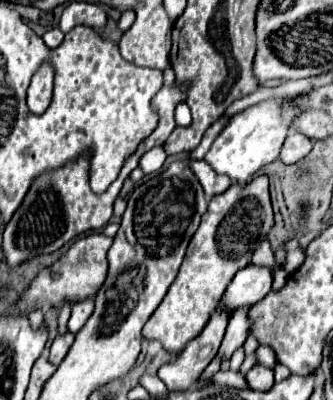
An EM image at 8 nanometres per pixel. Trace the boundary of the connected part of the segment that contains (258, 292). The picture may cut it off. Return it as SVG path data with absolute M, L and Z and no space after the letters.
M248 264L246 268L236 272L226 292L222 294L218 308L226 310L228 314L234 314L238 308L260 302L270 292L270 288L272 288L272 272L268 268Z

